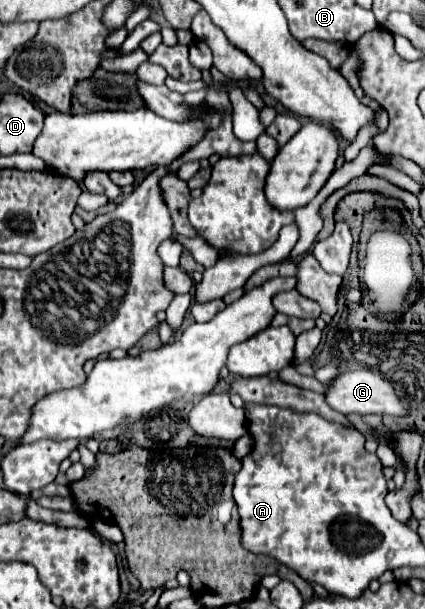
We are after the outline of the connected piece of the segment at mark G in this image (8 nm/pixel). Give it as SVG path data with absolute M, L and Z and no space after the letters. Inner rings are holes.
M356 370L354 372L344 372L340 376L336 376L330 386L326 388L326 404L330 408L334 408L336 412L342 414L390 414L390 416L406 416L408 414L408 406L402 404L396 394L394 388L388 380L384 380L382 376L376 376L374 370Z

